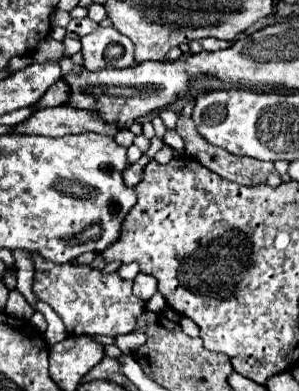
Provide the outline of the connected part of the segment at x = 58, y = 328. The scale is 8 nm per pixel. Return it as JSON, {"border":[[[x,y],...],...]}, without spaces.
{"border":[[[37,301],[37,311],[41,311],[41,313],[45,315],[47,323],[49,323],[49,327],[47,327],[47,331],[45,331],[45,339],[47,339],[47,343],[49,343],[49,345],[53,345],[55,341],[59,343],[61,339],[65,339],[65,337],[67,337],[67,331],[65,331],[63,321],[57,317],[57,313],[53,313],[53,309],[51,309],[49,305],[45,305],[45,303]]]}

